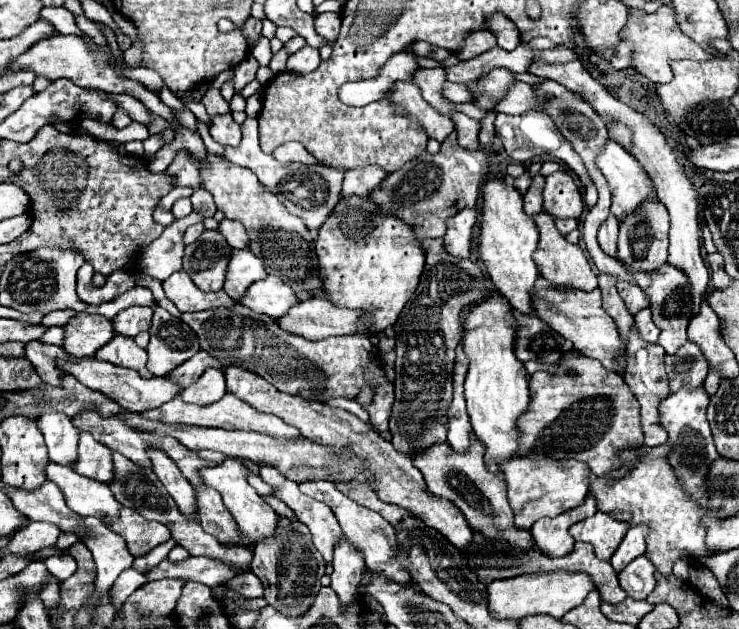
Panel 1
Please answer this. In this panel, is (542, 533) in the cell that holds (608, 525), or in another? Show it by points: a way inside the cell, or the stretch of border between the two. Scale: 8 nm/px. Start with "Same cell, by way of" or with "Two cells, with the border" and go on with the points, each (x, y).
Two cells, with the border (576, 541), (573, 538), (573, 536), (571, 536), (569, 528), (574, 523), (580, 522), (581, 520), (585, 520), (585, 518), (594, 516), (598, 509)

